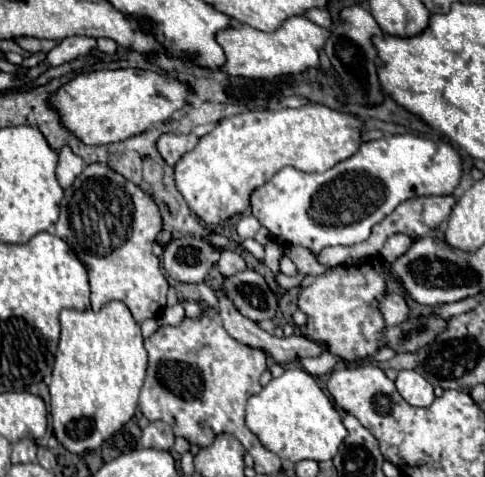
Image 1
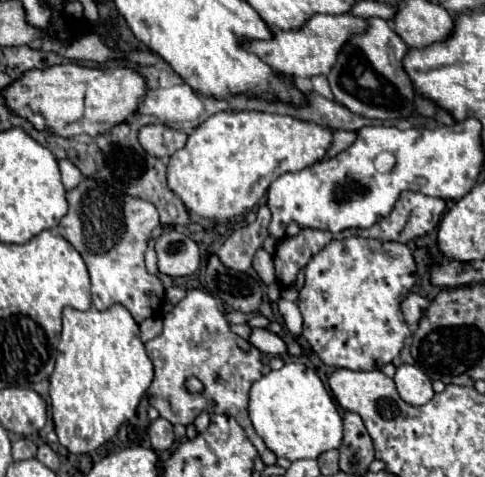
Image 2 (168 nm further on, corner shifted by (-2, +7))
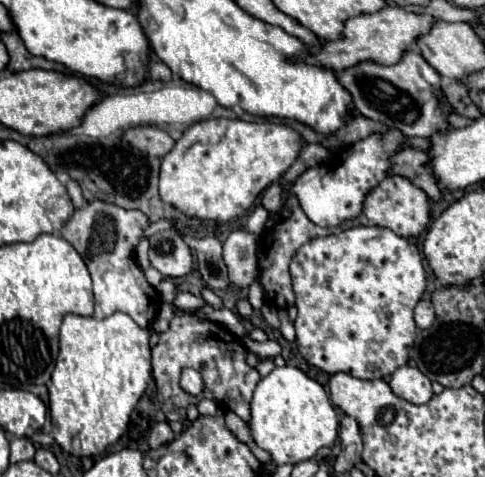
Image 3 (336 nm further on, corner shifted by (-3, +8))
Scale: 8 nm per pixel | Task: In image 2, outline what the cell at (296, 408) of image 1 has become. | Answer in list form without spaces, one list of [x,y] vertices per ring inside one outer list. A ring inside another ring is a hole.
[[[285,363],[279,371],[271,371],[253,383],[249,393],[249,417],[257,435],[265,445],[277,455],[289,461],[297,459],[317,459],[321,453],[337,449],[343,437],[343,419],[337,411],[333,397],[327,393],[323,381],[303,363]]]

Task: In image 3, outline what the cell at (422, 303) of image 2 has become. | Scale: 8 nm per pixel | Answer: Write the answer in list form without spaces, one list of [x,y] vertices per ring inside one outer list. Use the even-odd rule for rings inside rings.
[[[420,300],[414,308],[414,320],[416,320],[416,326],[418,328],[430,328],[432,322],[434,322],[436,314],[434,314],[434,308],[432,308],[432,302],[430,300]]]

